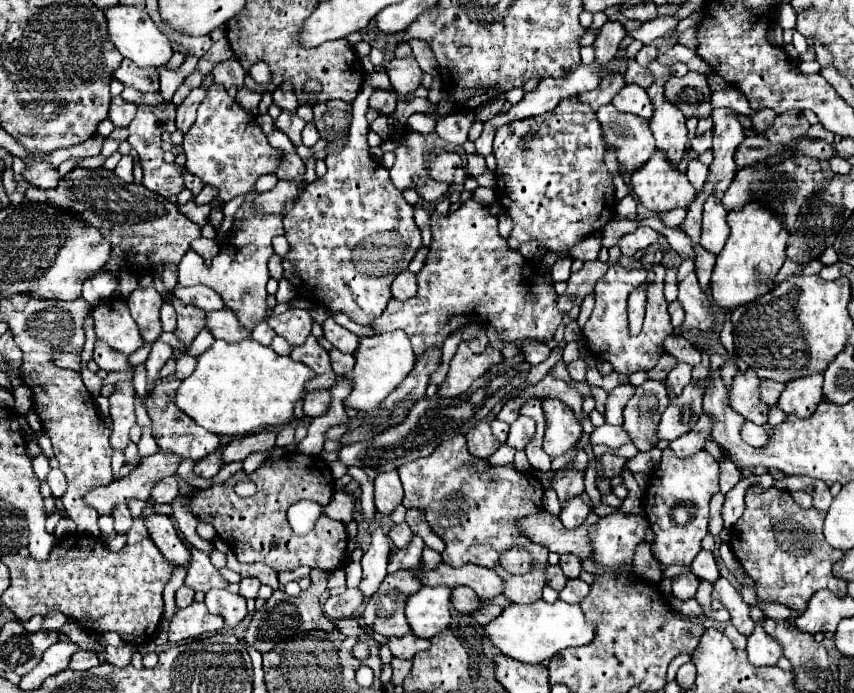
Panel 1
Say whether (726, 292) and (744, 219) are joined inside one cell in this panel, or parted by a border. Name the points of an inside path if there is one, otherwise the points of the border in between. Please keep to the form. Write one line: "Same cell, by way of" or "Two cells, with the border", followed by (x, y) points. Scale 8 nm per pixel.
Same cell, by way of (741, 255)

